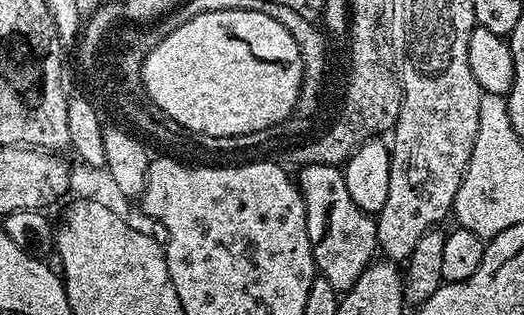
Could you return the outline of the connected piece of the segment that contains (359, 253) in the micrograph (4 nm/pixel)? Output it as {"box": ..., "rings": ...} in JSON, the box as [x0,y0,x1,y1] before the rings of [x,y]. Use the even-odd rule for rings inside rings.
{"box":[295,165,378,293],"rings":[[[307,165],[296,172],[295,182],[305,197],[307,237],[311,241],[316,274],[339,293],[347,292],[378,254],[376,218],[351,201],[341,167]]]}

